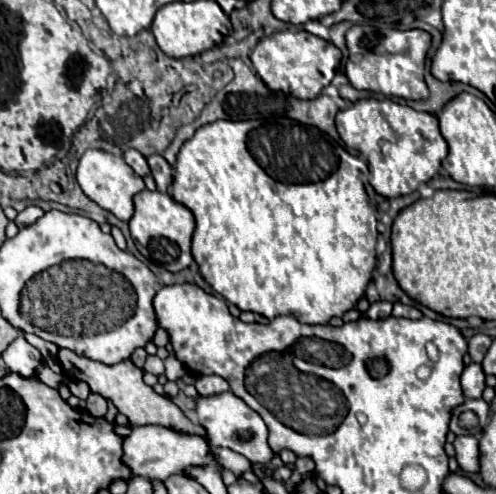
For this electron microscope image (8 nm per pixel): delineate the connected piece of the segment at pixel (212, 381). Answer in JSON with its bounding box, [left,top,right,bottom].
[196,374,230,396]

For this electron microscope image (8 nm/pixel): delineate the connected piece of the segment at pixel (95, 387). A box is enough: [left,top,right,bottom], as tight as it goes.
[58,348,204,436]

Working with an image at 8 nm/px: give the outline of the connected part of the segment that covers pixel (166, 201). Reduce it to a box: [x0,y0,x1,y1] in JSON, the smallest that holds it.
[130,190,194,272]

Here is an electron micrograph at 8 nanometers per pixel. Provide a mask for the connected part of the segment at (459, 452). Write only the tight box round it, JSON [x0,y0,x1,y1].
[454,436,480,474]

